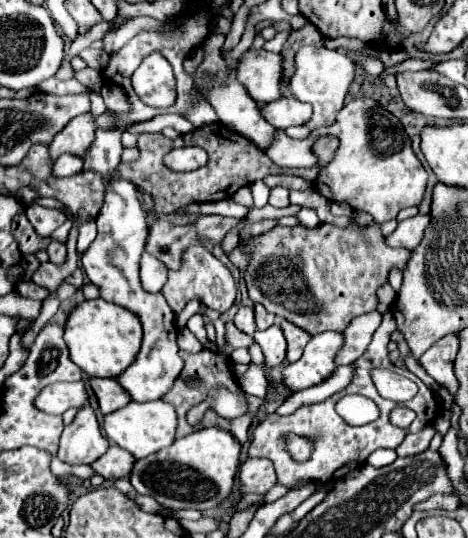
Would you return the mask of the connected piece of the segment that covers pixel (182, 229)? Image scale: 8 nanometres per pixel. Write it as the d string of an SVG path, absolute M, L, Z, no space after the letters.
M148 214L148 220L150 220L150 234L148 234L148 244L146 244L146 252L154 254L156 258L160 258L166 268L170 270L178 270L180 264L182 264L182 254L186 248L190 246L222 246L222 240L224 236L232 230L232 228L238 228L238 246L228 252L228 260L238 268L238 270L246 270L248 268L248 260L250 260L250 254L244 250L246 242L254 236L260 236L268 230L272 230L274 226L278 226L278 220L262 220L262 222L244 222L240 218L224 218L224 216L198 216L196 222L192 224L186 224L186 226L178 226L178 224L172 224L168 222L168 218L152 218L152 214Z

